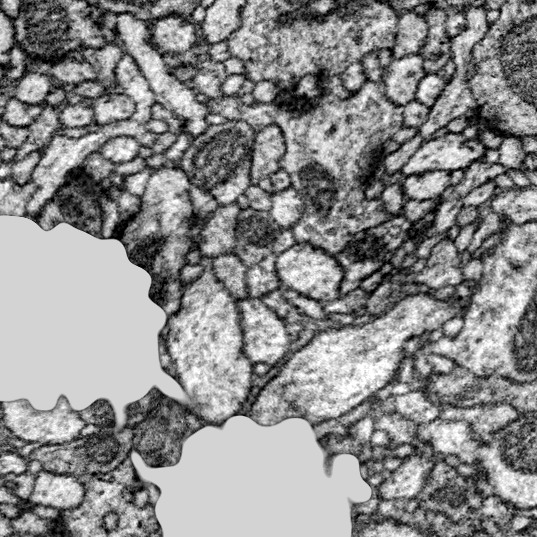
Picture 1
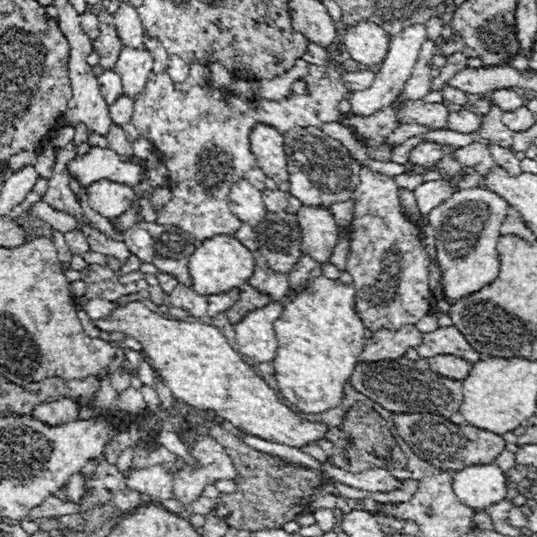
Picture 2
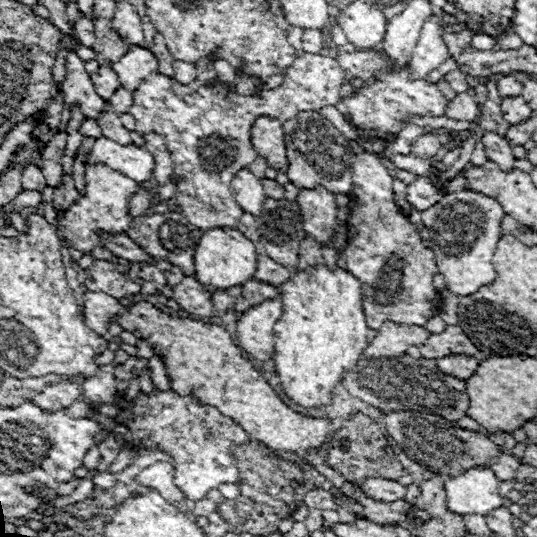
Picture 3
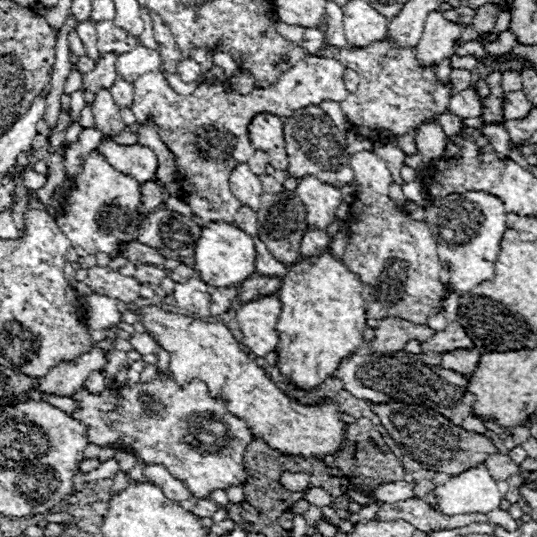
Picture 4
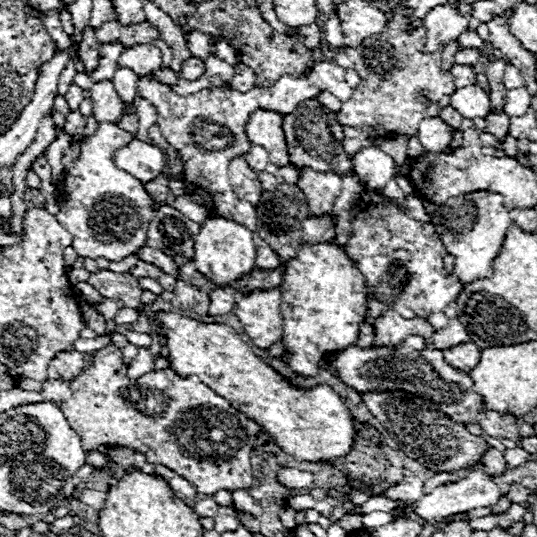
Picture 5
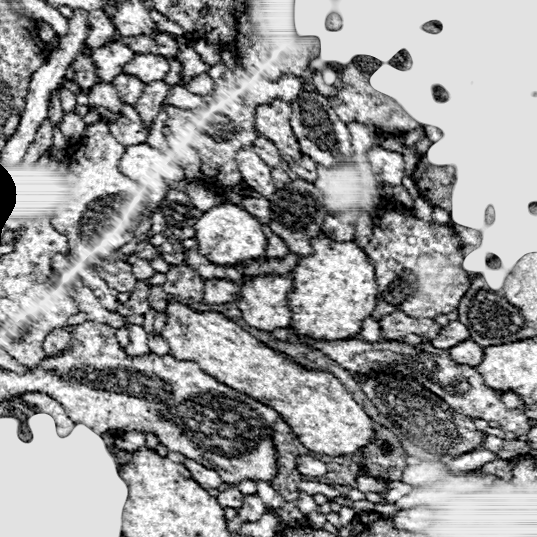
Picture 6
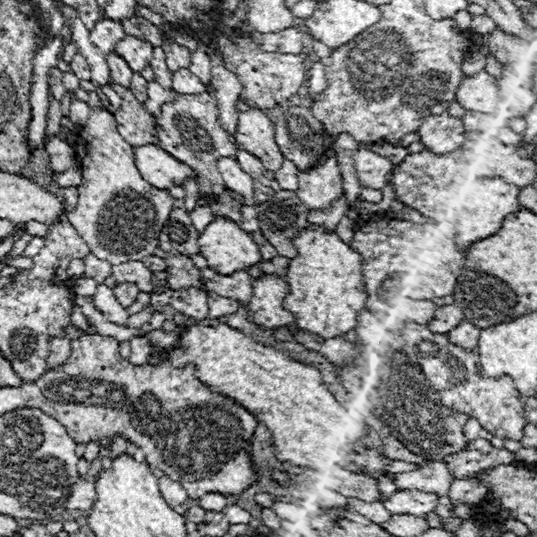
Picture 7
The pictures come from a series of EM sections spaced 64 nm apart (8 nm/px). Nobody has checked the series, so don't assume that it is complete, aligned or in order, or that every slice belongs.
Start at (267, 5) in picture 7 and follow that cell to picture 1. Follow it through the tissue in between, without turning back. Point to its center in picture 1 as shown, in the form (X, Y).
(223, 17)

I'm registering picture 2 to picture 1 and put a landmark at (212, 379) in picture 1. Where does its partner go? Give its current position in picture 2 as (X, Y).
(315, 383)

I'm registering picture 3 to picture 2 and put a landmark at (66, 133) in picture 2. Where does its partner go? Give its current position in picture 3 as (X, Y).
(60, 127)

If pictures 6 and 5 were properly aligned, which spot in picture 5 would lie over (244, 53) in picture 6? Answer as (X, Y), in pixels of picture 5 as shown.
(245, 39)

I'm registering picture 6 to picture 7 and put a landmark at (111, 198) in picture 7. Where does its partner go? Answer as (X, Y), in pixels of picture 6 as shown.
(95, 197)

